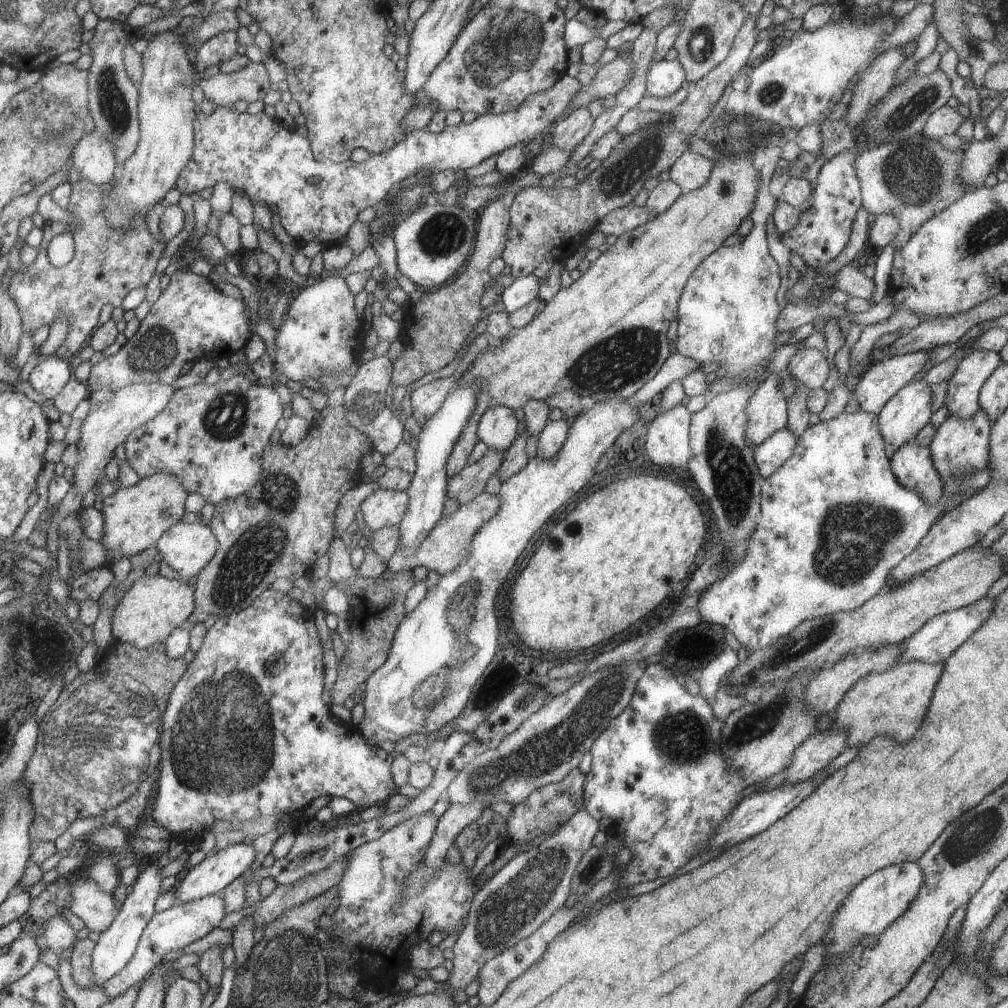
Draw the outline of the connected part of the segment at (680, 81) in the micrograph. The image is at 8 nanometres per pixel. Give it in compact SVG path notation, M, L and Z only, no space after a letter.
M675 59L655 61L647 70L647 95L664 98L686 82L684 67Z

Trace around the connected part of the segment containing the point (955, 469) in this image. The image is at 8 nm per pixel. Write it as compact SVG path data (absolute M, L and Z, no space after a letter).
M979 408L974 416L970 416L966 420L960 420L956 416L947 416L947 420L944 420L937 428L933 440L928 446L938 476L941 476L941 479L945 481L950 476L966 476L966 474L972 476L972 472L984 470L989 465L990 452L988 452L988 446L990 446L992 428L993 424L982 408Z

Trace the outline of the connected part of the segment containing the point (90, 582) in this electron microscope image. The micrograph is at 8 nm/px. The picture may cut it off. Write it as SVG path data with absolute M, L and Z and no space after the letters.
M99 566L97 569L89 570L80 574L72 582L72 596L76 602L84 600L98 601L104 590L112 584L114 574L109 566Z

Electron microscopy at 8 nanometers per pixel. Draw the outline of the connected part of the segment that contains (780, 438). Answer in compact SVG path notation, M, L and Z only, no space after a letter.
M786 427L769 436L755 448L753 453L758 472L761 472L764 478L774 474L792 456L796 444L798 444L798 437Z

